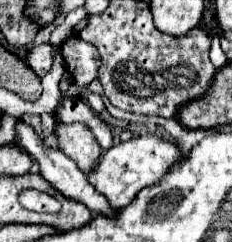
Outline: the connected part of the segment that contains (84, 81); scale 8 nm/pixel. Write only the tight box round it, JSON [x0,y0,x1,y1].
[62,35,100,87]

